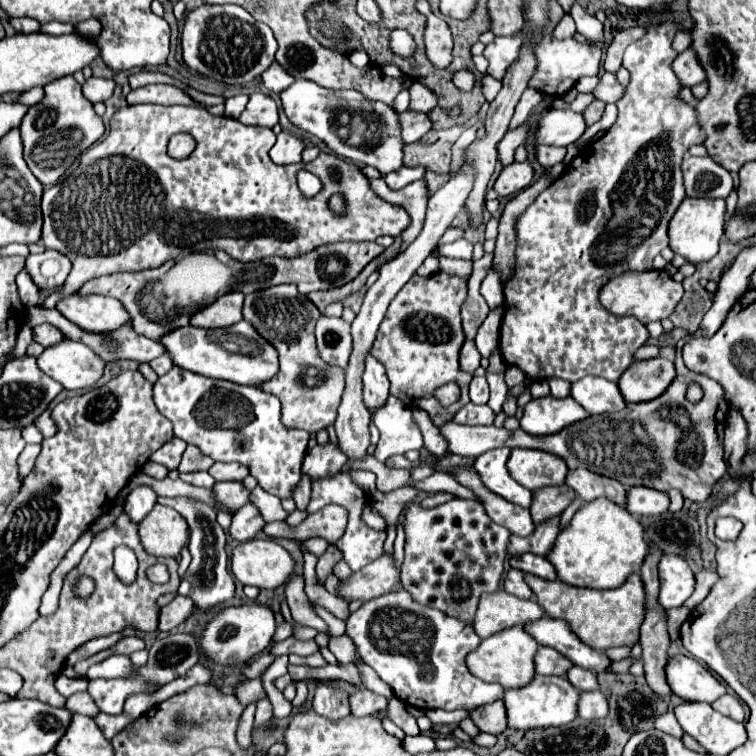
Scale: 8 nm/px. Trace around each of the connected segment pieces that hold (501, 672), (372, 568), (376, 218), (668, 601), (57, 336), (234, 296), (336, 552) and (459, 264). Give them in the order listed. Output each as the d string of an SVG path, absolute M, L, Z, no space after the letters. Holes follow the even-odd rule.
M508 628L504 632L498 632L496 636L482 640L482 644L468 654L466 662L474 676L488 682L498 682L504 690L512 690L528 686L534 680L536 652L538 652L538 642L524 628Z
M382 554L380 560L364 566L360 572L352 572L348 578L340 580L336 588L336 596L346 604L360 600L368 602L382 594L388 594L398 586L400 570L394 566L394 558Z
M134 104L116 110L110 120L108 136L82 152L80 164L70 176L44 190L44 228L40 240L46 248L68 256L72 262L72 272L62 288L46 296L40 306L56 308L62 298L74 294L86 280L96 276L158 268L182 252L204 252L218 248L240 262L256 262L268 256L294 258L332 242L376 240L378 236L386 234L400 236L410 226L408 212L402 206L380 200L370 190L368 178L358 166L324 152L308 164L278 166L268 156L268 150L275 142L276 134L270 128L246 126L234 118L212 116L202 108ZM178 132L190 134L196 140L196 150L184 160L174 160L166 152L170 136ZM298 170L308 170L322 180L324 188L318 196L306 198L298 190ZM332 174L338 174L338 180L334 180ZM334 192L342 192L346 196L346 216L336 216L328 208L328 200Z
M666 554L660 560L660 596L658 602L662 608L676 608L690 598L694 592L694 572L682 556Z
M40 324L40 326L34 328L34 340L48 348L48 346L54 346L54 344L62 342L64 334L58 328L54 328L52 324Z
M230 292L228 296L222 296L214 304L196 312L190 324L198 328L228 328L242 320L242 304L244 304L244 294Z
M330 544L328 550L326 550L326 552L320 556L320 560L318 560L318 566L316 566L318 578L324 582L326 574L330 574L332 568L334 568L334 564L338 564L340 560L342 560L342 552L340 552L340 548L338 548L336 544Z
M438 254L438 262L440 262L440 268L448 274L458 274L458 276L470 276L472 274L472 262L466 262L460 258L448 258L442 254Z

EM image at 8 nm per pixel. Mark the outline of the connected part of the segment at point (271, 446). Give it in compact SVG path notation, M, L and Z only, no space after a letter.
M172 366L170 372L158 378L154 384L154 402L172 424L174 424L174 436L182 438L188 444L198 446L206 456L210 456L216 462L238 462L244 464L250 474L258 480L258 486L266 492L278 496L278 498L292 498L292 490L300 482L300 464L304 460L306 448L308 448L308 432L306 430L294 430L286 428L280 420L280 400L260 388L252 386L240 386L226 380L206 378L188 370L182 370L178 366Z

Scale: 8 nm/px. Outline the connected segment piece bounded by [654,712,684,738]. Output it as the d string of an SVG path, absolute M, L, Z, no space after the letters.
M666 712L664 716L660 716L660 718L654 722L654 726L656 726L658 730L662 730L662 732L674 736L674 738L682 738L682 734L684 734L684 730L680 728L680 724L678 724L674 712Z

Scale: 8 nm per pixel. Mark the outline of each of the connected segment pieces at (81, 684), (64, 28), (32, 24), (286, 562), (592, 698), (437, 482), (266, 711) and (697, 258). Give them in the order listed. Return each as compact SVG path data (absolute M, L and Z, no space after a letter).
M60 674L56 681L55 687L65 698L70 697L72 694L84 691L87 688L88 680L73 679Z
M48 22L48 24L42 24L42 30L44 32L52 32L52 34L68 34L68 32L72 32L72 30L76 30L76 24L72 24L72 22Z
M10 16L10 24L16 32L36 32L36 30L40 30L40 22L34 20L34 18L26 18L26 16L24 18L12 18Z
M248 540L232 552L232 572L248 586L276 590L294 574L294 558L274 540Z
M600 690L582 692L580 694L580 704L578 704L578 714L584 720L606 718L608 716L608 700L606 700L606 696Z
M434 472L430 478L426 478L422 482L408 482L408 486L416 486L430 494L432 492L452 492L462 498L472 498L466 488L462 488L458 482L454 482L454 478L450 474L444 474L444 472Z
M264 696L264 698L260 700L260 704L258 704L258 708L256 708L256 720L254 720L254 728L264 726L264 722L266 722L266 720L270 720L270 718L272 718L272 704L270 704L268 696Z
M735 189L729 194L728 198L684 198L680 208L670 220L670 248L674 254L684 256L688 262L698 264L702 260L710 260L718 252L720 238L724 234L724 222L726 222L726 211L728 215L734 215L736 212L737 193Z

